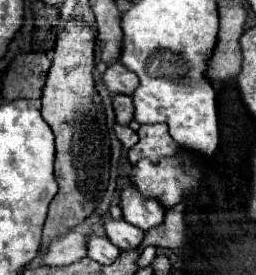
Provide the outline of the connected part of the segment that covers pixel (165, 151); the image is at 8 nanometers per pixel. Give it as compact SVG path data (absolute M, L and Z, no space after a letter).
M143 124L137 130L137 134L139 134L139 142L127 154L131 164L139 162L141 158L147 158L153 164L157 164L163 158L177 156L181 150L181 146L169 136L165 124L153 124L153 126Z

